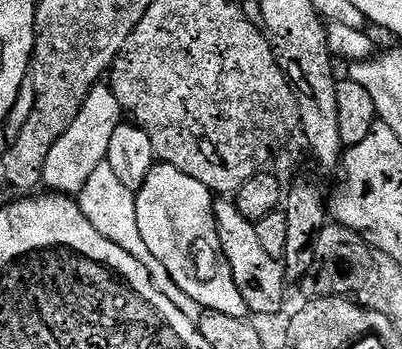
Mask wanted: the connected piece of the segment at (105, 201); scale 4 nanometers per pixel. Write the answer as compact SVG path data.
M105 162L96 165L92 177L88 177L88 185L84 185L84 189L77 196L77 201L84 217L88 217L88 221L92 221L92 226L98 232L104 233L104 237L108 237L108 241L120 245L120 249L124 249L124 253L132 253L132 257L136 257L136 261L140 261L140 265L144 265L144 269L148 269L148 277L152 277L156 289L160 289L160 293L164 293L164 297L168 297L168 301L172 301L172 305L176 305L176 309L180 309L180 313L184 313L184 317L188 317L188 321L198 324L202 320L204 308L196 301L192 301L192 297L188 297L188 293L184 293L180 289L180 285L176 285L176 281L172 281L172 277L168 277L168 269L164 269L164 265L160 265L160 261L156 261L156 257L152 257L148 244L144 242L144 236L140 234L140 225L136 222L134 197L135 192L130 191L128 185L121 183L120 177L116 177L112 165Z

